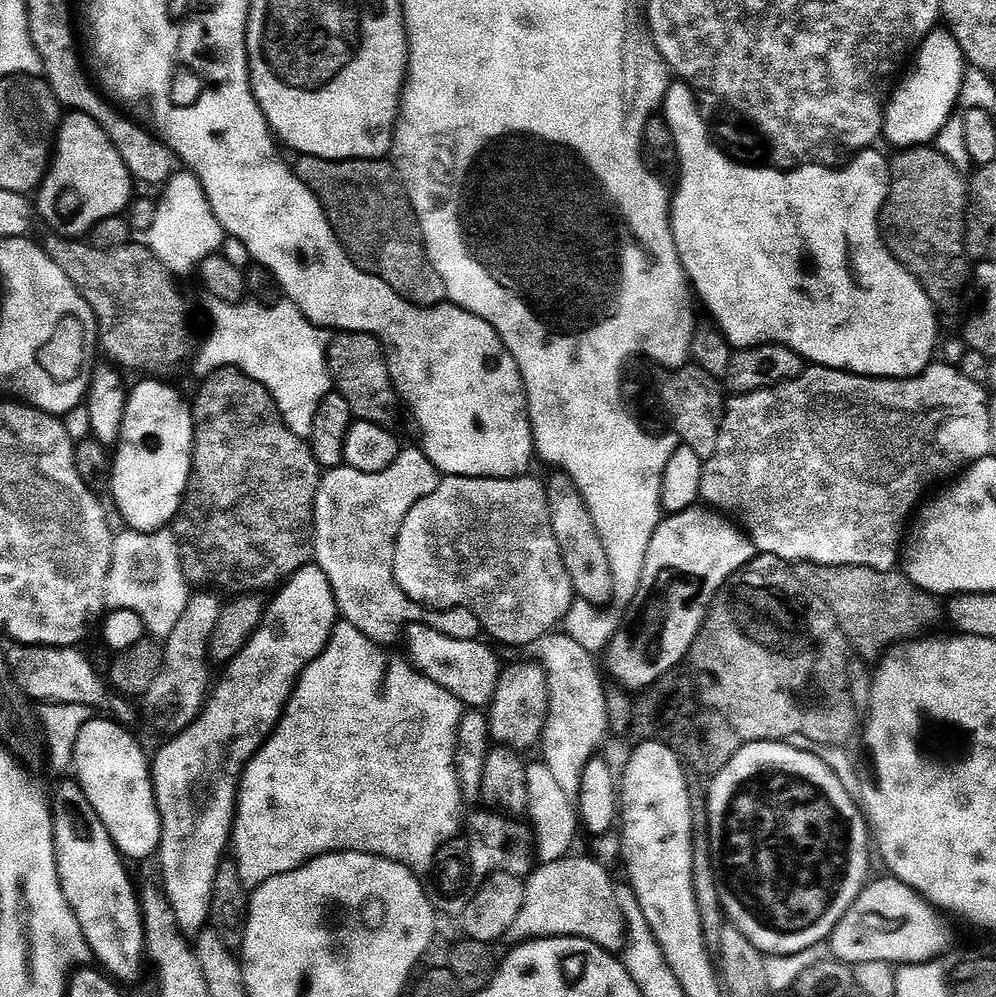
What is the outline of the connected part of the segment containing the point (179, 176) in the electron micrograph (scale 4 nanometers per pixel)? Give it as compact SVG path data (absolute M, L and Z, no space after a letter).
M180 170L173 175L167 184L163 185L161 196L158 196L154 222L146 233L146 247L153 256L159 260L163 268L167 268L173 276L183 278L197 271L204 260L217 255L223 249L226 233L224 227L218 222L214 210L204 193L200 179L187 170Z

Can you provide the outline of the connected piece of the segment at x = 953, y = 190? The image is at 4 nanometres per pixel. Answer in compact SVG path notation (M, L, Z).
M921 146L918 148L910 148L899 153L897 160L893 159L890 164L892 174L892 186L888 189L888 201L884 204L884 209L880 211L880 231L884 238L884 245L888 248L888 253L903 266L903 268L914 277L922 286L922 290L926 290L926 294L931 298L932 303L936 305L941 313L952 312L960 304L960 299L964 296L964 287L967 289L970 284L970 264L968 268L968 260L964 257L964 208L969 207L968 203L968 180L965 173L959 172L953 164L947 160L941 152L937 152L935 147Z

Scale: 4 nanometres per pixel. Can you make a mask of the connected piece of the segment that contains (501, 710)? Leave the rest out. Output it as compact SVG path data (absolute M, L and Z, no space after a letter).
M539 663L512 664L500 673L500 681L486 715L497 745L513 749L521 754L527 748L536 748L548 721L548 679Z

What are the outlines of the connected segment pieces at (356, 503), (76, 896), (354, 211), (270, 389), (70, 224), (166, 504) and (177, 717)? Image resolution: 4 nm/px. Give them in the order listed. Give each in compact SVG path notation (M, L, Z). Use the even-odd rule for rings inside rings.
M405 447L390 467L381 472L366 474L347 466L331 468L320 478L314 502L314 563L330 578L339 615L349 624L353 624L366 638L378 645L389 646L413 624L425 624L429 628L446 634L455 640L479 640L482 629L478 618L465 608L451 610L429 610L409 600L408 595L396 584L392 573L392 551L396 549L396 539L400 533L406 514L415 504L422 502L434 490L438 490L442 473L426 458L419 447Z
M79 784L58 785L56 793L51 793L50 803L50 830L54 834L60 888L74 910L76 924L90 946L95 963L100 963L99 967L109 977L117 981L136 980L146 965L144 914L141 897L138 892L136 896L132 880L124 869L125 857L114 846L106 826L102 826Z
M300 156L294 164L297 178L318 198L322 210L328 219L328 228L338 242L338 250L349 268L376 280L376 284L385 284L406 302L420 307L443 303L445 283L436 274L427 261L424 251L424 238L416 215L412 213L412 204L404 193L396 169L387 159L378 160L323 160L317 156Z
M281 300L278 304L270 306L264 305L264 302L241 302L239 304L220 304L216 306L212 312L212 333L208 336L208 341L201 343L198 348L198 355L195 357L194 364L201 368L201 373L207 374L216 372L220 368L239 368L241 372L245 372L250 378L254 378L263 386L266 391L272 395L274 402L278 406L278 410L282 414L282 418L286 422L286 426L296 436L305 438L311 437L312 427L314 426L314 414L320 408L322 398L328 395L330 391L330 373L328 370L328 346L331 343L331 333L327 329L317 328L315 324L311 324L301 312L298 311L296 305L289 300Z
M69 111L61 119L56 133L54 159L51 161L48 173L44 176L44 181L40 183L34 204L38 209L39 219L41 216L45 226L50 231L56 232L52 234L60 238L84 238L91 233L94 226L98 226L103 220L129 211L134 199L132 187L134 187L132 175L128 172L126 162L122 162L122 154L118 154L114 142L110 142L106 130L102 130L102 126L94 122L94 118L81 112Z
M144 378L141 384L131 385L126 402L126 414L120 431L120 441L114 446L114 459L110 464L110 493L120 516L133 532L159 532L167 529L176 515L188 479L192 473L192 409L189 401L183 400L174 389L160 378Z
M212 594L193 595L186 610L182 610L178 622L167 633L168 644L163 645L164 665L158 678L154 678L150 690L142 696L144 716L160 732L175 734L186 731L196 721L206 703L210 692L208 643L214 634L214 626L222 607L221 601L218 602L215 598L217 599Z

